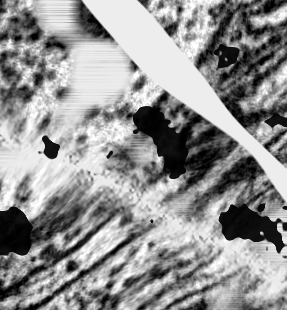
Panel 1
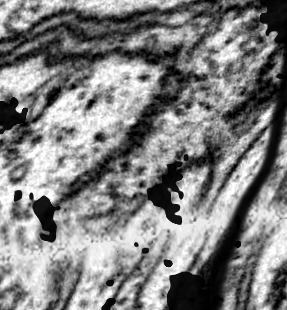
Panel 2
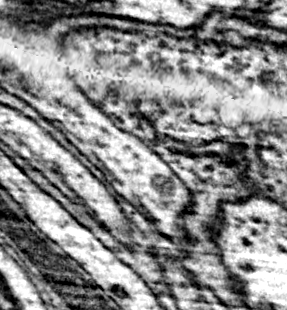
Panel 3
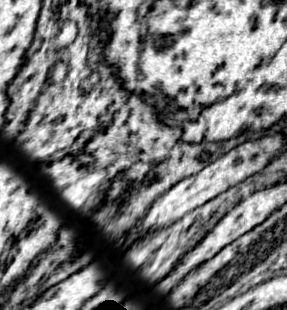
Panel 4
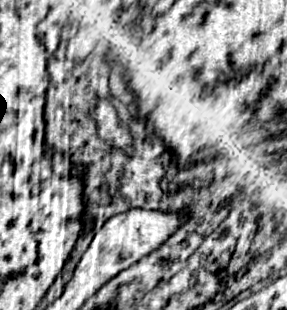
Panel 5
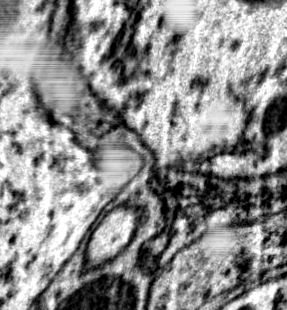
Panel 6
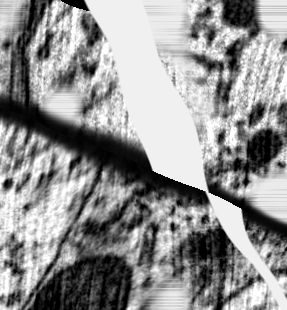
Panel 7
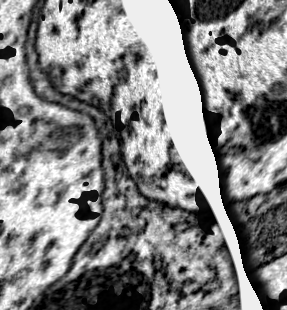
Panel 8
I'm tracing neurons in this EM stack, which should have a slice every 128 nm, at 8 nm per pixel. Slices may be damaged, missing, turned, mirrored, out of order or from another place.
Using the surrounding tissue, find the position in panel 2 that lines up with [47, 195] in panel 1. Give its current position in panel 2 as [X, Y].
[187, 77]

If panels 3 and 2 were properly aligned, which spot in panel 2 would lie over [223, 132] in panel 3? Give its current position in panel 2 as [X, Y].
[86, 145]

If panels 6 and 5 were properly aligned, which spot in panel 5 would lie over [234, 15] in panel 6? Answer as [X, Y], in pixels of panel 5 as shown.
[223, 11]

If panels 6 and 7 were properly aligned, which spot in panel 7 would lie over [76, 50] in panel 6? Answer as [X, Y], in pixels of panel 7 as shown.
[44, 91]

